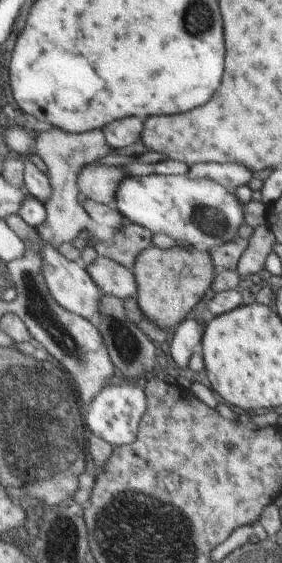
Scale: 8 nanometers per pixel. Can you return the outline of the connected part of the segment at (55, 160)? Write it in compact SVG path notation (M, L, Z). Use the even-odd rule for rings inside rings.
M55 128L46 131L36 132L37 154L47 166L47 177L53 189L51 199L44 203L46 209L45 221L36 227L39 236L51 243L55 249L63 244L71 244L81 232L86 232L86 227L92 219L87 215L81 201L78 200L80 191L77 187L77 177L79 171L98 159L109 155L115 151L113 147L109 147L109 143L105 141L102 129L94 129L87 133L69 133L69 131L58 130Z

